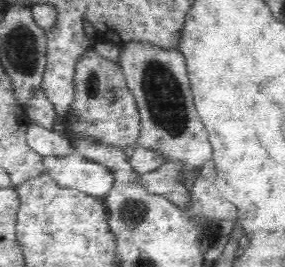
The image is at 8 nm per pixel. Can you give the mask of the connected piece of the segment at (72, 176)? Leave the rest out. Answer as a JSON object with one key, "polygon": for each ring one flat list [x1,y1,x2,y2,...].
{"polygon":[[80,153,68,157,43,157,42,165,52,179,62,187,72,187,88,195,104,198,115,182,115,173,98,161,84,158]]}

